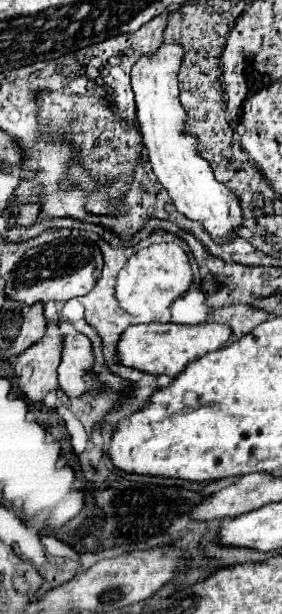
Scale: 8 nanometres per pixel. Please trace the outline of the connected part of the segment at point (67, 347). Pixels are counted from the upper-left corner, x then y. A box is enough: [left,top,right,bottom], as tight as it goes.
[58,333,98,397]

